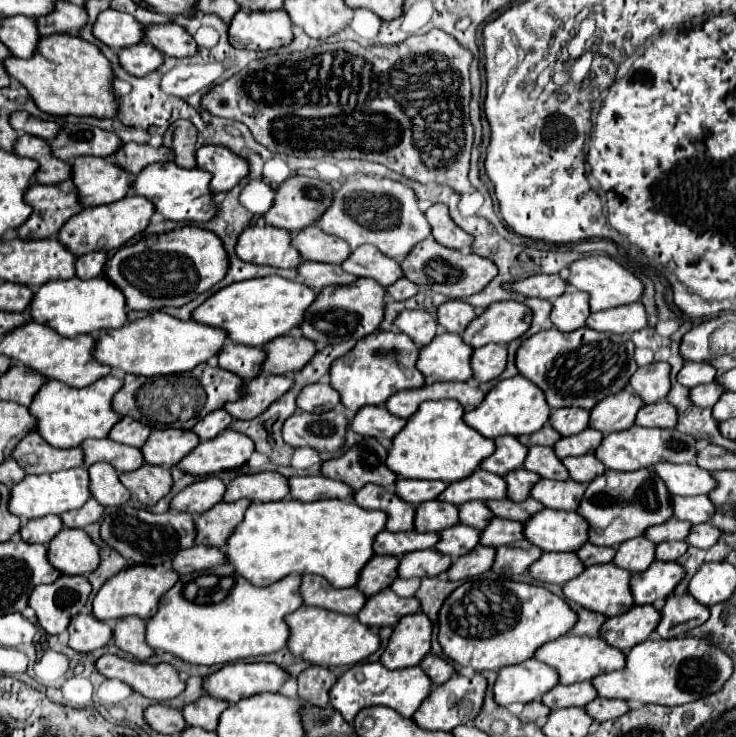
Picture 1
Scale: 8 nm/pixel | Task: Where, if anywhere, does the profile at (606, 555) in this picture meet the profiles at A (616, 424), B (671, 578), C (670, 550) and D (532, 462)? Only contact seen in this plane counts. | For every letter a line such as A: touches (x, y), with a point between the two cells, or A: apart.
A: apart
B: apart
C: apart
D: apart

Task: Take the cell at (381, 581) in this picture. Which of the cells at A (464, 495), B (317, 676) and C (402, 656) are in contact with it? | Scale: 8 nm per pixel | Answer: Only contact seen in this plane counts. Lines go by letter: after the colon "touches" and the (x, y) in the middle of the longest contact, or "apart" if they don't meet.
A: apart
B: apart
C: apart

